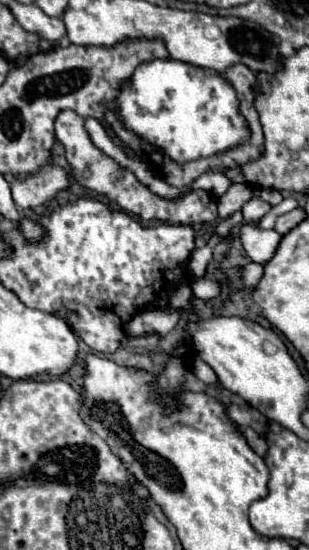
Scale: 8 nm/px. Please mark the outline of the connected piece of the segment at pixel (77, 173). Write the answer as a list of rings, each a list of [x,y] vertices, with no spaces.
[[[61,111],[55,121],[57,139],[65,147],[65,157],[71,169],[73,179],[83,187],[97,195],[107,197],[111,203],[119,205],[123,211],[137,215],[143,221],[161,221],[171,225],[193,225],[193,223],[213,223],[217,221],[217,201],[203,189],[191,189],[177,199],[163,199],[155,195],[147,185],[143,185],[131,169],[121,167],[115,159],[107,157],[101,149],[97,149],[87,133],[85,119],[73,111]]]

